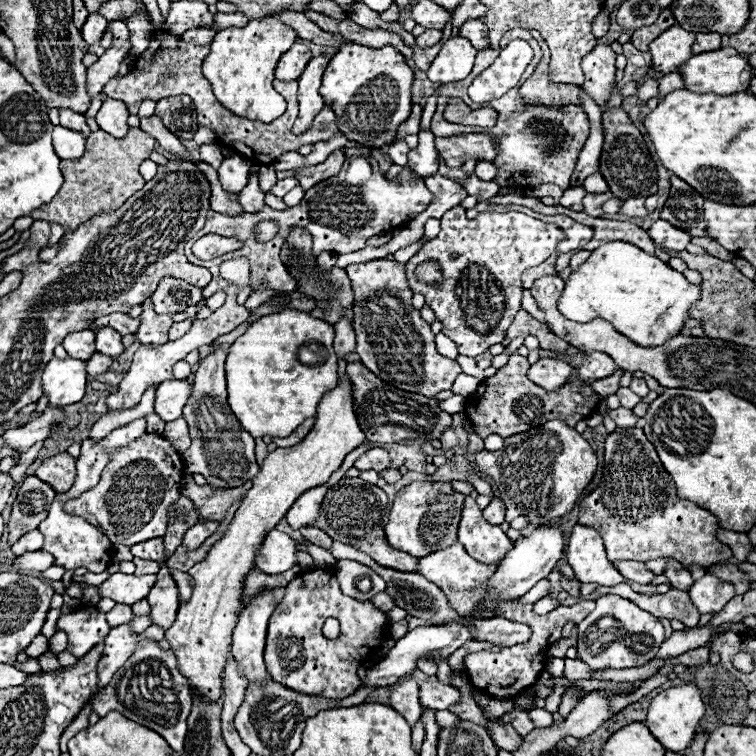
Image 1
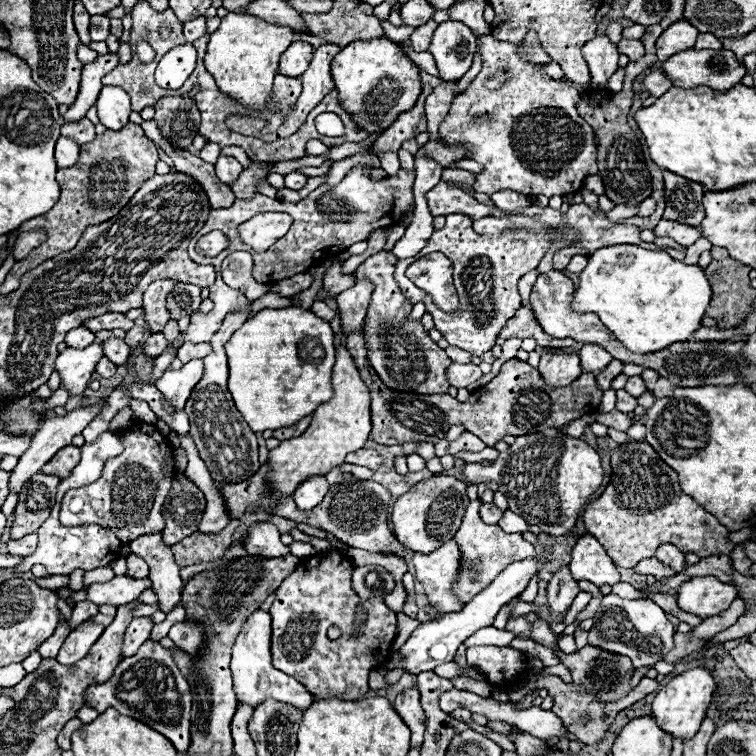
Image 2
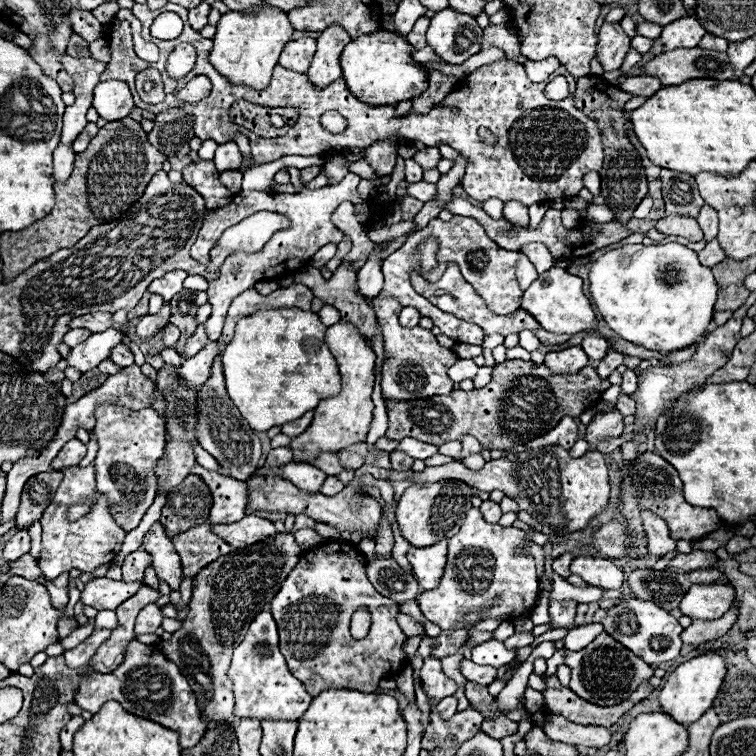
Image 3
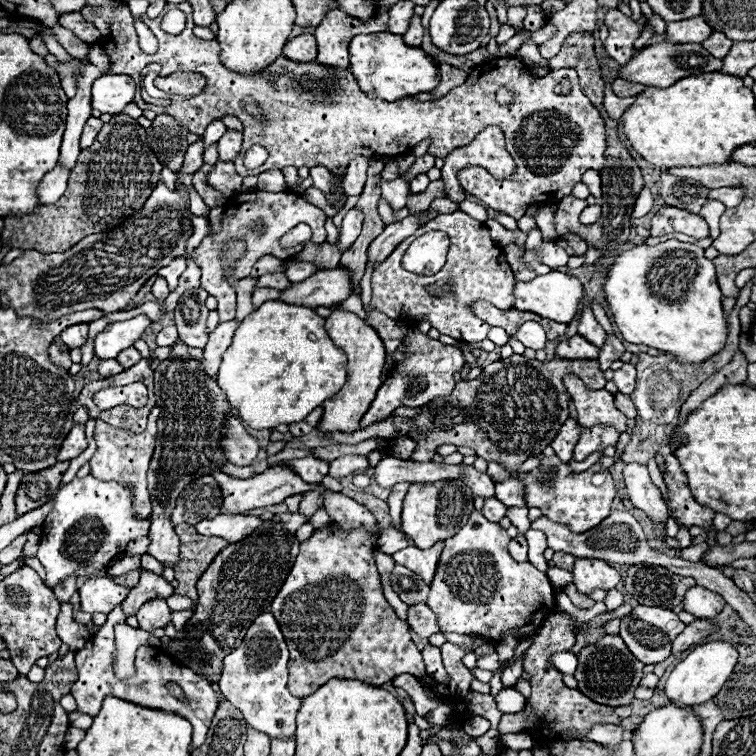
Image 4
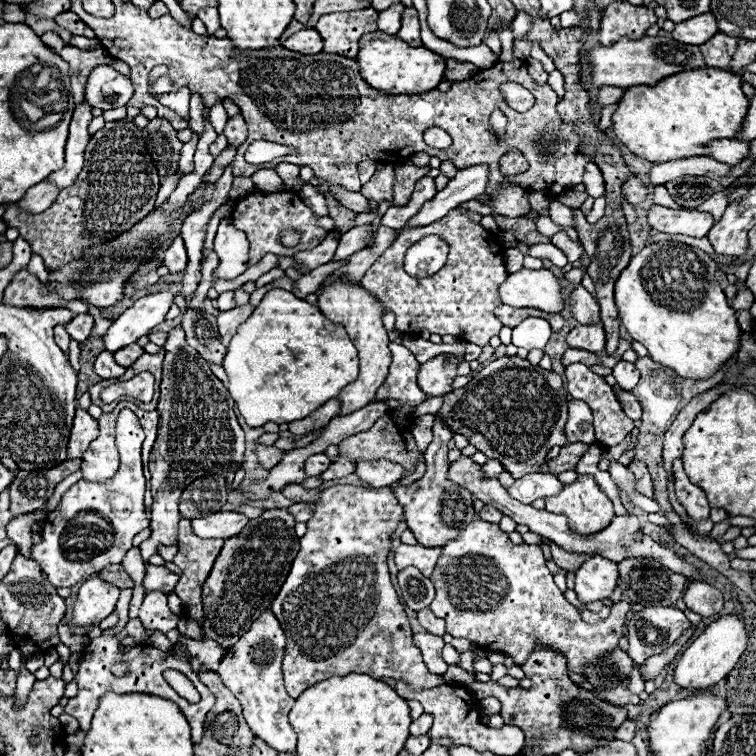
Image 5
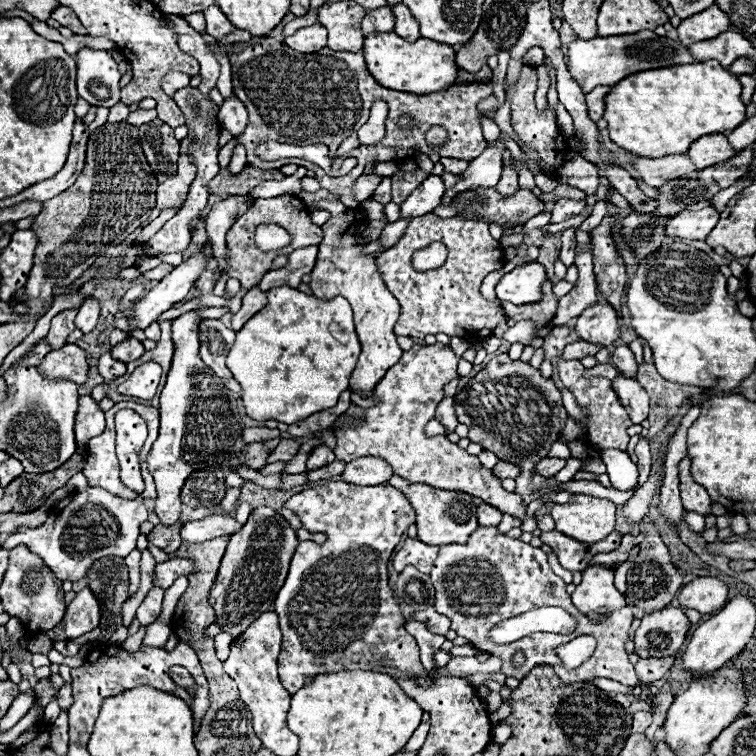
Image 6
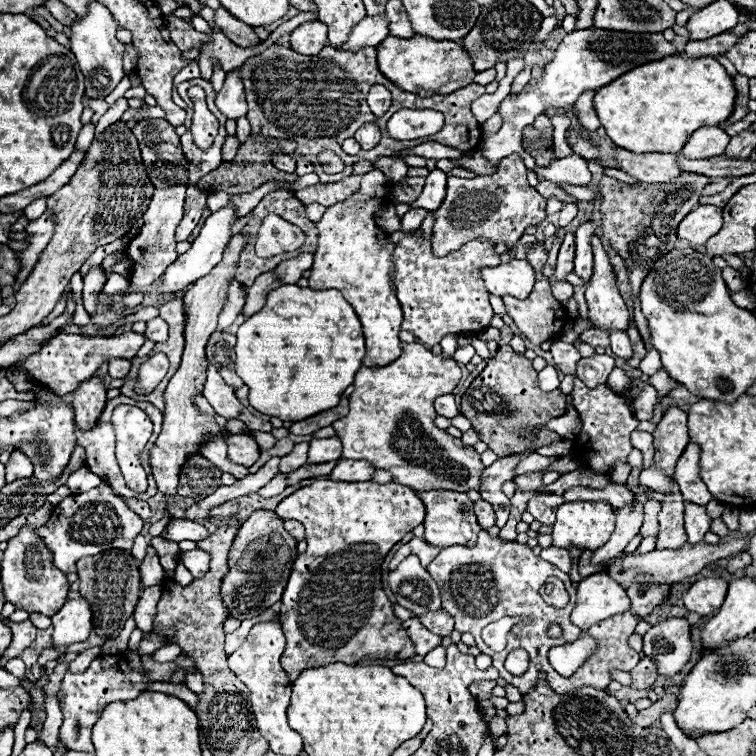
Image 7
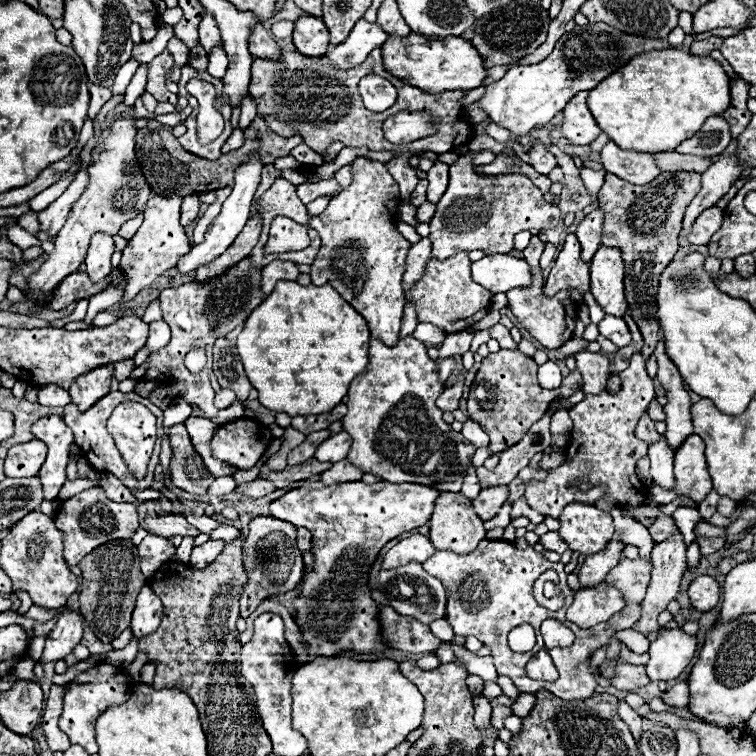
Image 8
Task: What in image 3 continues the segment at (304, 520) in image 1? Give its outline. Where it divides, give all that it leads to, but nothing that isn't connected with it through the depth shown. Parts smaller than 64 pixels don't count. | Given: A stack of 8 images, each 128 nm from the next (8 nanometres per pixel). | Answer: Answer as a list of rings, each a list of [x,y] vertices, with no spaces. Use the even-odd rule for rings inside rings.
[[[288,462],[272,470],[278,472],[282,478],[288,478],[300,490],[308,490],[308,492],[320,492],[322,482],[326,480],[326,474],[320,468],[306,462]]]

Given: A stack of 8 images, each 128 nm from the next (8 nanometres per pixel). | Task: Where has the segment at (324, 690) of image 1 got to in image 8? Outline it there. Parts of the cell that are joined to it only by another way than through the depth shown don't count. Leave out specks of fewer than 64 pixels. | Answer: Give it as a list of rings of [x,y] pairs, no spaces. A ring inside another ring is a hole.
[[[382,480],[378,484],[344,482],[336,486],[312,482],[310,486],[286,492],[270,504],[274,518],[304,526],[312,532],[316,568],[304,570],[300,598],[294,600],[296,624],[304,634],[312,660],[316,656],[336,656],[346,650],[372,654],[388,648],[380,638],[378,604],[370,598],[366,572],[370,572],[386,542],[430,520],[438,496],[440,490],[412,482],[394,484]]]

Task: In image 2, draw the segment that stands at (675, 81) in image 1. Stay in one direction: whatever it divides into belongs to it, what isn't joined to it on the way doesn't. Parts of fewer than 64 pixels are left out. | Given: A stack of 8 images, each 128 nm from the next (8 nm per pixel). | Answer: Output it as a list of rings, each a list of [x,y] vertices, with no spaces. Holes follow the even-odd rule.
[[[654,70],[648,76],[644,76],[644,80],[640,82],[640,88],[648,90],[650,96],[660,98],[660,94],[664,94],[668,88],[672,88],[672,82],[660,70]]]

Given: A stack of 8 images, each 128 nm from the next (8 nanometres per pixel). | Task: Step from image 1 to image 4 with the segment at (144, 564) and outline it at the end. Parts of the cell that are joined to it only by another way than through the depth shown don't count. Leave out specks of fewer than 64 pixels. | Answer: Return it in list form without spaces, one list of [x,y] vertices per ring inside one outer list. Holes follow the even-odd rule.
[[[147,536],[137,538],[132,542],[129,542],[126,550],[125,555],[127,556],[134,556],[134,555],[144,555],[147,552],[147,548],[149,546],[150,540]],[[136,570],[136,572],[128,572],[128,574],[122,574],[122,576],[112,576],[112,580],[118,582],[120,586],[128,586],[128,588],[132,588],[132,586],[136,586],[138,580],[140,580],[140,570]]]

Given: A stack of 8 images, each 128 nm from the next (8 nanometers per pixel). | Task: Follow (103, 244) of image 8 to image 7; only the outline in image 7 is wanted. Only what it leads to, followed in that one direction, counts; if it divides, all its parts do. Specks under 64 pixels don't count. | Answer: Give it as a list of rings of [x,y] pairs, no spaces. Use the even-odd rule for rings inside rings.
[[[98,264],[94,268],[90,268],[90,272],[84,276],[84,290],[82,290],[82,300],[84,300],[84,308],[88,310],[88,314],[96,312],[96,302],[98,302],[98,294],[104,288],[108,280],[108,274],[104,272],[104,268]]]

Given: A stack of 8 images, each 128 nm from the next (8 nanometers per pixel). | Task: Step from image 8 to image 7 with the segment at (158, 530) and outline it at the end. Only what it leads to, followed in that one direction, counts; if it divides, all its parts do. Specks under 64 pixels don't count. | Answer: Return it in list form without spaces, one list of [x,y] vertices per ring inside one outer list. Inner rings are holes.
[[[174,518],[174,520],[170,520],[170,524],[166,528],[166,536],[168,536],[168,540],[174,540],[174,542],[182,542],[182,540],[200,542],[200,540],[208,538],[210,532],[200,522],[194,522],[194,520],[176,520]]]

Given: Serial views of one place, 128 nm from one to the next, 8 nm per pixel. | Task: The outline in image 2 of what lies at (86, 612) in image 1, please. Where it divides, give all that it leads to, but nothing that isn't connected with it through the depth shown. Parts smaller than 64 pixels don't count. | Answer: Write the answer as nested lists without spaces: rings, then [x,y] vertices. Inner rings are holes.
[[[102,624],[74,628],[72,634],[64,640],[64,644],[62,644],[60,654],[56,656],[56,660],[60,664],[74,664],[74,662],[78,662],[80,658],[84,658],[88,654],[88,650],[100,638],[102,632],[104,632]]]

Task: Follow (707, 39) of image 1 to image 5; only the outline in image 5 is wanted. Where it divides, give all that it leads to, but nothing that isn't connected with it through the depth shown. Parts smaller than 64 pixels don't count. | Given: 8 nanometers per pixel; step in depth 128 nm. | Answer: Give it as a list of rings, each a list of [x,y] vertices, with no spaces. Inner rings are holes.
[[[714,34],[706,44],[700,44],[700,52],[708,66],[730,70],[730,60],[738,48],[738,38],[728,34]]]

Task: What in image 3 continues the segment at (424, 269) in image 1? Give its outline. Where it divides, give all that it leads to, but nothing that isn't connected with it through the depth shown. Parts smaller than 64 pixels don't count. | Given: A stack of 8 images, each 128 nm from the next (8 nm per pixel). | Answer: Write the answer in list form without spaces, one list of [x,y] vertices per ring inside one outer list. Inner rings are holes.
[[[448,264],[444,276],[442,276],[436,284],[430,284],[430,282],[424,280],[418,272],[412,272],[412,274],[410,274],[410,280],[412,280],[414,290],[416,290],[418,294],[422,294],[424,298],[428,298],[434,306],[438,306],[438,308],[444,310],[444,312],[456,314],[458,318],[464,318],[464,320],[468,320],[468,322],[478,324],[486,334],[494,334],[494,332],[496,332],[496,334],[508,336],[508,334],[518,334],[518,332],[522,332],[522,330],[528,328],[528,330],[534,330],[534,332],[536,332],[536,336],[540,338],[540,342],[542,342],[544,346],[562,344],[562,342],[566,342],[566,340],[570,338],[568,334],[554,334],[554,332],[544,330],[526,310],[516,310],[516,312],[512,312],[512,314],[508,314],[508,316],[496,316],[496,314],[492,314],[492,312],[486,308],[484,300],[476,294],[476,290],[462,278],[462,274],[460,274],[460,270],[458,270],[456,264]]]

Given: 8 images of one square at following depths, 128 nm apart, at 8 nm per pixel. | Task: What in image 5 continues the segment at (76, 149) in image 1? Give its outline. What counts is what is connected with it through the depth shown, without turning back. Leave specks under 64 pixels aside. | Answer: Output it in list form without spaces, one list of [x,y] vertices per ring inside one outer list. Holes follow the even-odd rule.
[[[48,180],[32,186],[22,200],[16,202],[18,208],[22,208],[28,214],[40,214],[44,210],[48,210],[48,206],[52,206],[52,202],[56,200],[60,190],[56,190],[56,186],[48,186]]]

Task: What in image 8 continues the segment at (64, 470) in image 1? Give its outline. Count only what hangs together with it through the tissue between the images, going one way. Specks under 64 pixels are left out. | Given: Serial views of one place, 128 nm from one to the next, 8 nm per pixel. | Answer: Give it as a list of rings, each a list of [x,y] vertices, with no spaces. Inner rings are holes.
[[[104,364],[104,366],[90,370],[88,374],[78,376],[70,386],[72,402],[76,402],[80,406],[80,410],[88,410],[88,406],[92,406],[92,402],[98,402],[98,398],[102,398],[104,394],[110,392],[112,372],[114,372],[114,366]]]

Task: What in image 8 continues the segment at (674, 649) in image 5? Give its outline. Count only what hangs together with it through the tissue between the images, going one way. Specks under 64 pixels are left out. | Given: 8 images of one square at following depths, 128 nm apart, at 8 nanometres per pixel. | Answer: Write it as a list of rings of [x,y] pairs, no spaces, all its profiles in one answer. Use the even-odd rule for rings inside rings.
[[[616,664],[614,676],[608,680],[618,690],[628,690],[628,692],[642,688],[650,682],[646,672],[644,672],[644,666],[634,666],[634,664]]]

